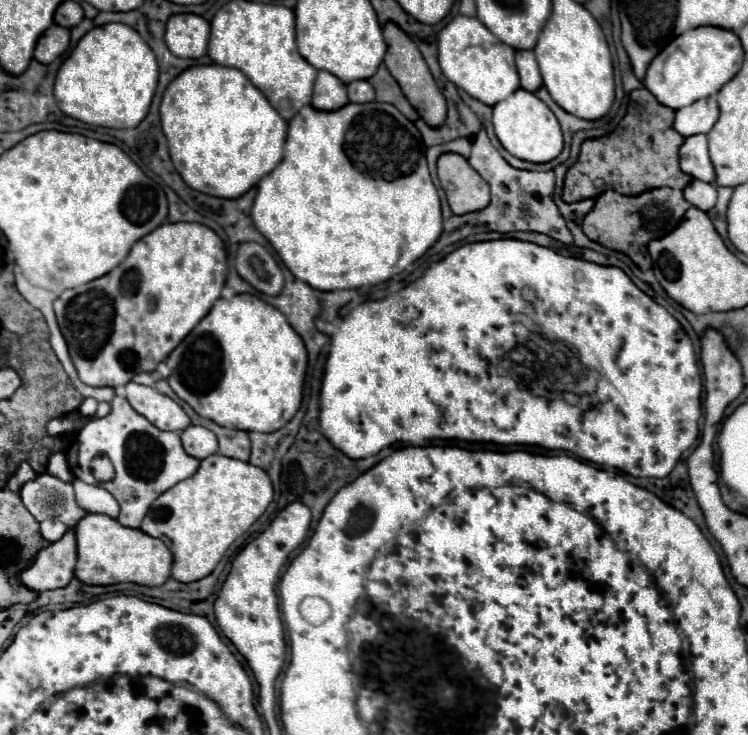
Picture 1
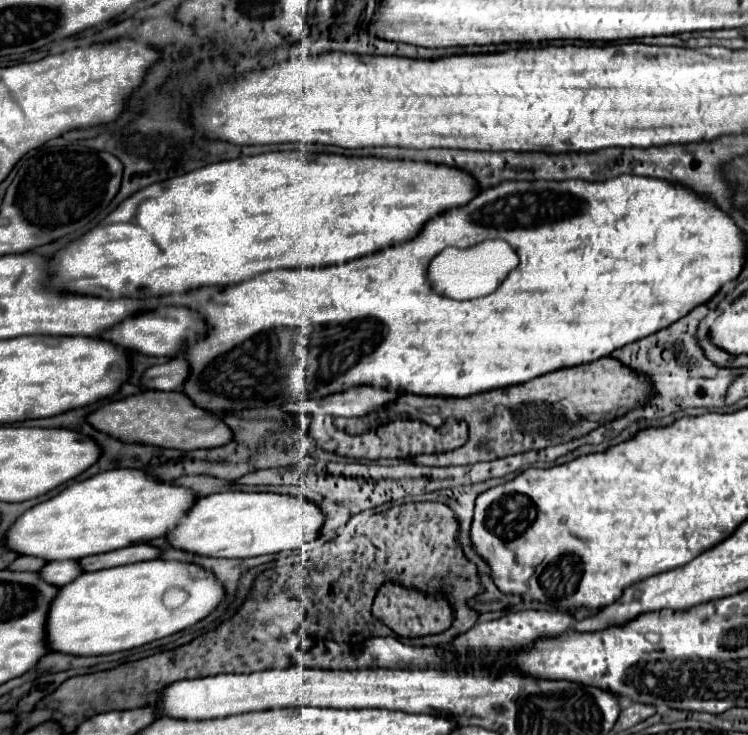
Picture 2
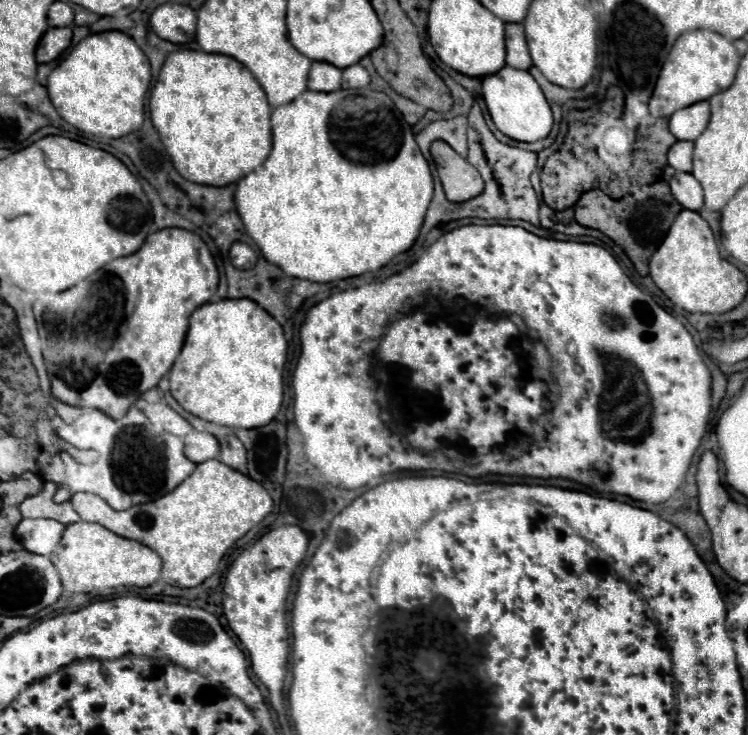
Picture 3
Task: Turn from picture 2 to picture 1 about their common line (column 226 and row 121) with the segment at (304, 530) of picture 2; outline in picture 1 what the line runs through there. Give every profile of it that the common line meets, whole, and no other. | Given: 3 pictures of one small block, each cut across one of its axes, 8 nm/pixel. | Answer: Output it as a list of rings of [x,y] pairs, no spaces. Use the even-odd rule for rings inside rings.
[[[516,90],[506,100],[494,104],[492,108],[494,108],[492,124],[496,138],[512,156],[528,162],[548,162],[562,152],[564,140],[560,124],[556,116],[550,112],[550,108],[540,98],[534,96],[534,92]]]

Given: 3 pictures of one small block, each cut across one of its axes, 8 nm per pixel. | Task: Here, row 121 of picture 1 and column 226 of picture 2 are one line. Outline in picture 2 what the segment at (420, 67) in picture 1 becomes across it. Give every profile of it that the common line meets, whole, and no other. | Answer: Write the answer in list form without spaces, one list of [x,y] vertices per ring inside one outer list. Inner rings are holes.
[[[146,390],[136,396],[104,404],[88,416],[88,422],[124,442],[144,442],[162,448],[196,450],[196,448],[218,448],[232,440],[232,430],[222,418],[204,408],[196,406],[184,392],[154,392]]]

